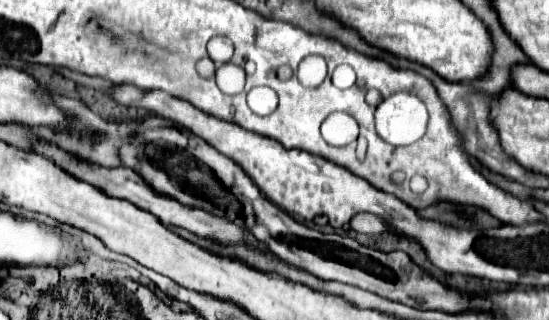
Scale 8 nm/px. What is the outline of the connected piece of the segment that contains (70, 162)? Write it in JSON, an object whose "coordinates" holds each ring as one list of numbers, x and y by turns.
{"coordinates":[[34,138,32,140,32,146,34,146,34,154,42,156,42,158,48,158,52,160,58,168,62,168,64,172,68,172,70,176,82,180,82,182,88,182,92,186,98,186,98,190,106,192,108,196,114,196,114,198,122,198,122,200,128,200,128,202,134,202,134,206,154,214,164,226,178,226,178,228,186,228,190,230,192,234,196,236,202,236,202,238,210,238,214,242,220,242,220,244,234,244,238,240,246,240,246,242,252,242,252,244,260,244,254,236,250,236,250,232,242,230,242,228,236,228,232,222,228,222,226,218,218,218,218,216,212,216,212,214,204,214,204,210,196,210,196,208,190,208,190,206,180,206,180,202,172,200,170,196,166,194,158,194,154,192,150,186,146,186,146,182,130,168,126,166,118,166,118,168,104,168,104,166,98,166,94,162,88,162,84,158,78,158,70,152,64,152,60,150,56,144,50,144,50,142,44,142,40,138]]}

